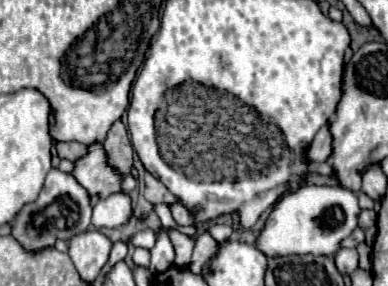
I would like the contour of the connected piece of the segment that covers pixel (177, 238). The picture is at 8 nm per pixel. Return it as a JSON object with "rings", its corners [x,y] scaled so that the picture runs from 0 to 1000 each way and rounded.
{"rings":[[[433,797],[433,825],[443,839],[448,881],[454,881],[454,930],[485,930],[490,923],[490,895],[495,895],[495,867],[500,867],[500,832],[485,818],[459,811],[454,797]]]}

